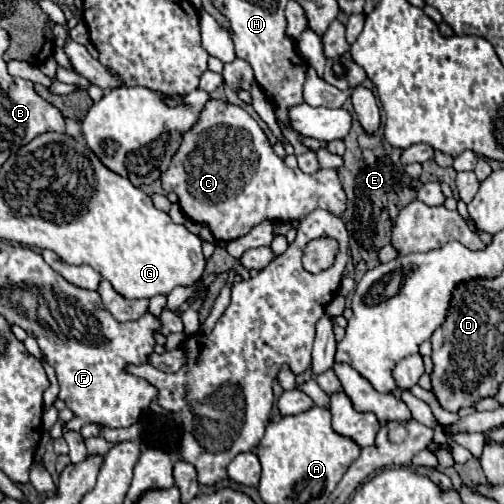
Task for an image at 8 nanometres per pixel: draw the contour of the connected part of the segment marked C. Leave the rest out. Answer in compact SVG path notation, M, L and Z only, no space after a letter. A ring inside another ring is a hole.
M208 100L196 124L182 134L170 166L160 174L162 188L178 196L182 212L194 222L206 222L218 240L230 242L246 236L264 220L294 222L316 208L334 216L346 210L346 194L338 172L320 168L314 174L288 168L272 150L264 130L240 106L224 100Z

